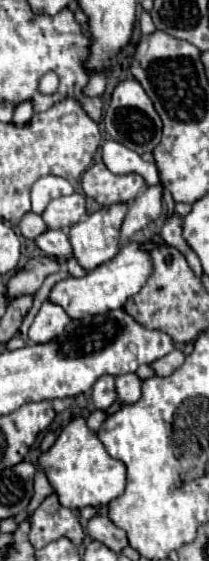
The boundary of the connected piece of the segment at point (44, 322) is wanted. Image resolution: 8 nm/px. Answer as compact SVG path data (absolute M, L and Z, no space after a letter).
M46 300L40 308L40 312L36 314L28 336L32 342L48 342L54 340L56 336L60 336L60 332L66 328L66 324L70 322L70 316L66 314L66 310L60 304L54 304L50 300Z

